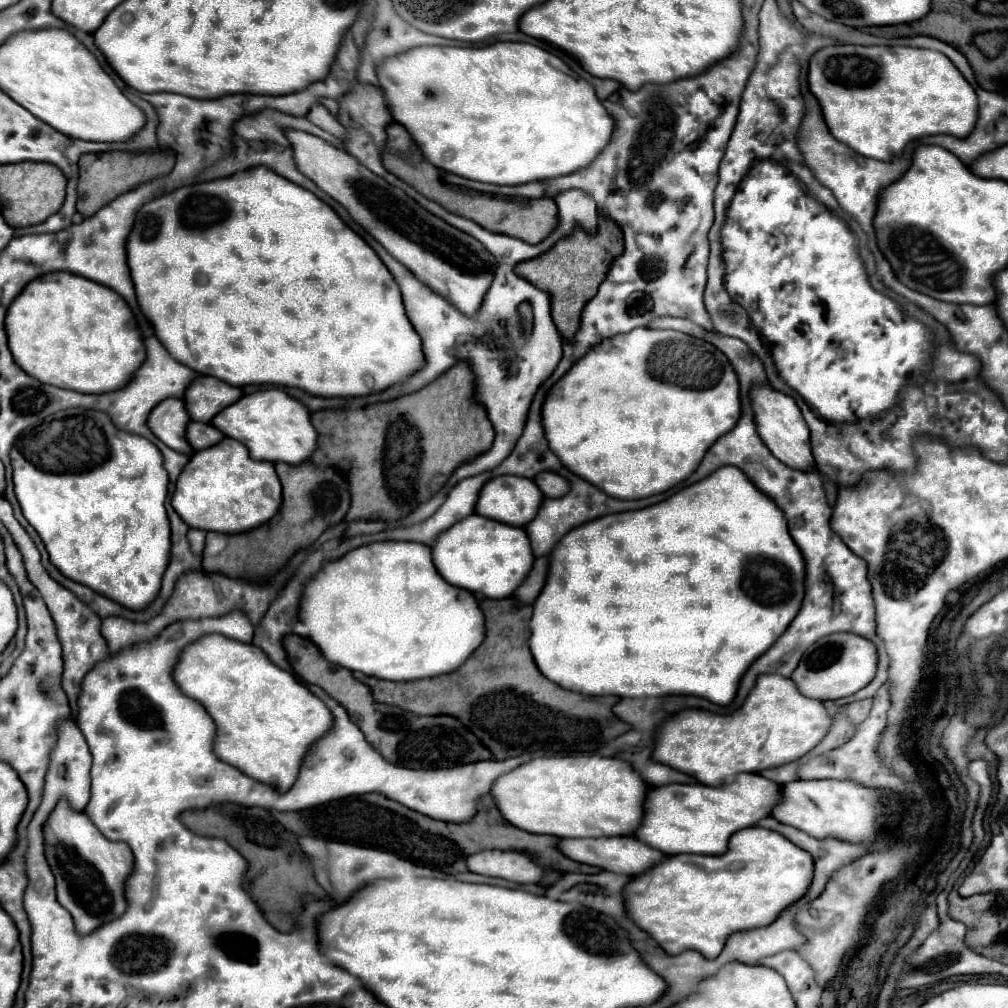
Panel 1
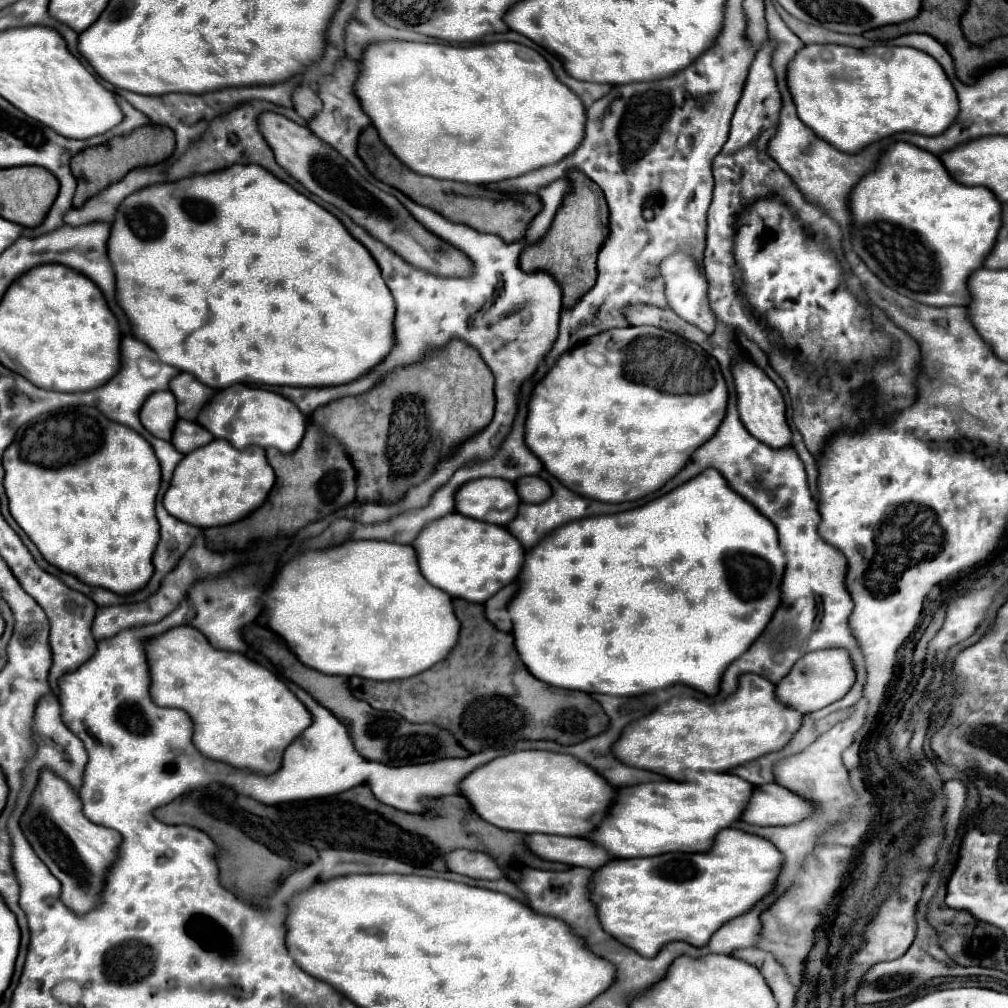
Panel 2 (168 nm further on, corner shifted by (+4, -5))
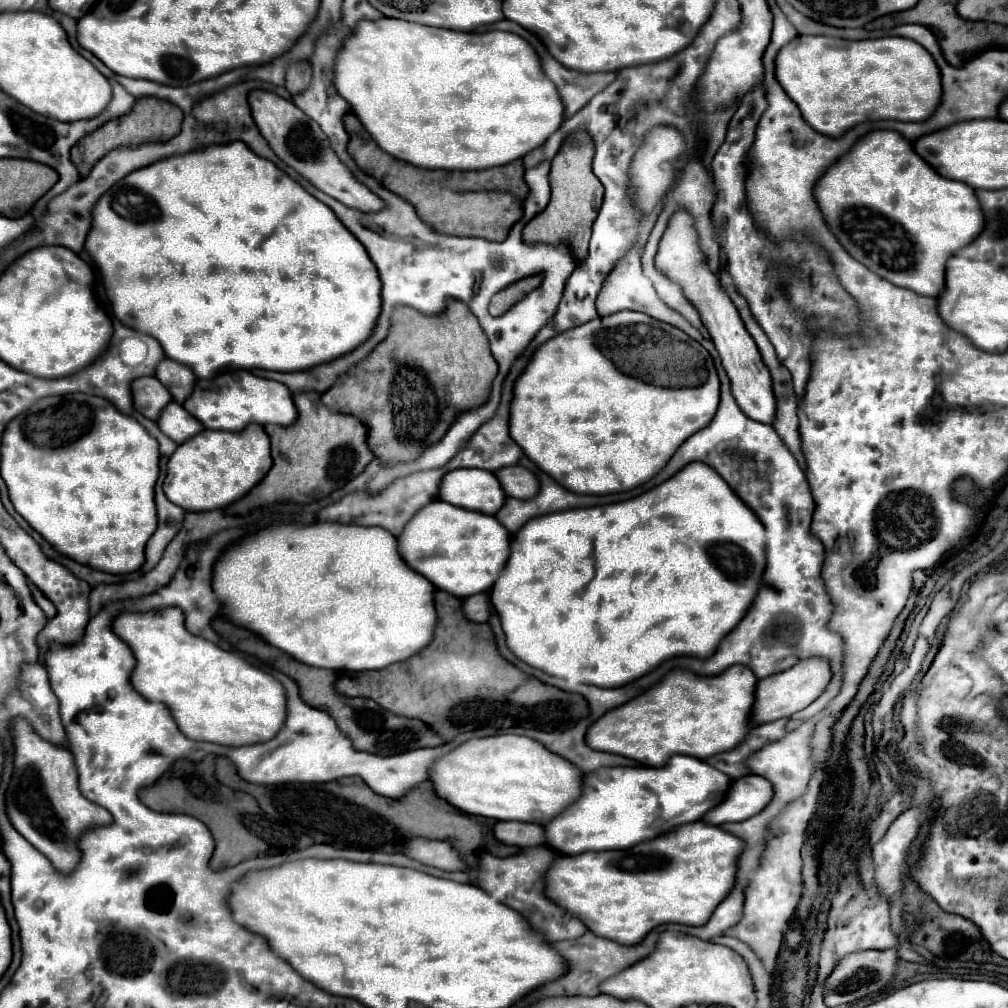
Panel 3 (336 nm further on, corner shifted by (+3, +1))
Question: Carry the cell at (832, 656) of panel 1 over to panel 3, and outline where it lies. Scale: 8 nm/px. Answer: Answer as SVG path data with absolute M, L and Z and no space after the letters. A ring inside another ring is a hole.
M802 659L800 663L796 663L796 667L790 667L788 671L770 675L768 679L760 679L756 683L756 697L750 713L750 723L758 727L782 717L790 717L796 711L802 711L826 689L830 677L830 665L824 663L824 659Z

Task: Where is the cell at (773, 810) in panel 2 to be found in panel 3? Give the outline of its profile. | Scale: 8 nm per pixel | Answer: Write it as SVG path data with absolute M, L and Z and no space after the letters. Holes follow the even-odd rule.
M744 775L740 779L732 779L728 787L728 795L704 815L704 823L722 825L730 821L744 821L758 811L762 811L772 799L772 787L766 779L758 775Z

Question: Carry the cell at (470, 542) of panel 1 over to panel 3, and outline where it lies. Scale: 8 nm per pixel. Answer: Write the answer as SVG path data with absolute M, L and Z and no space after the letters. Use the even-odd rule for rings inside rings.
M432 501L420 509L398 537L398 553L410 569L424 575L436 589L468 597L492 587L510 553L510 535L492 515Z

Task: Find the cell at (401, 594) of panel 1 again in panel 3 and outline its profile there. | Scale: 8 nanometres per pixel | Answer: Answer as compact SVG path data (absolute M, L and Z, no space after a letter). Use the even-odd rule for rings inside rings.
M324 521L324 523L276 523L270 525L266 529L260 529L240 541L236 541L234 545L230 545L220 559L216 559L214 563L216 567L212 567L212 591L216 595L216 599L220 601L220 611L222 615L242 627L248 629L256 635L260 635L266 643L274 645L276 649L288 653L290 657L294 657L300 663L312 665L312 667L324 667L324 669L346 669L346 671L366 671L366 669L384 669L392 663L404 661L408 657L412 657L416 651L424 649L430 641L432 641L432 631L436 625L436 609L434 609L434 587L432 583L428 583L428 579L424 579L420 573L412 571L398 555L396 551L396 537L388 535L388 531L380 529L380 527L360 527L360 525L344 525L344 523L332 523L332 521Z

